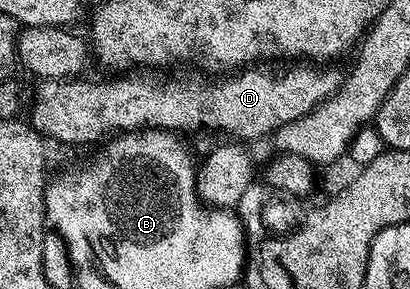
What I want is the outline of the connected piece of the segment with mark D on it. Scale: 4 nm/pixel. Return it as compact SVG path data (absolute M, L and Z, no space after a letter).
M255 64L250 68L240 69L232 78L219 78L216 82L182 82L179 78L127 78L131 76L119 76L116 82L83 82L84 80L43 80L38 83L39 87L35 90L35 103L30 103L29 114L31 110L31 118L29 124L44 139L52 138L55 142L64 142L67 146L87 146L90 142L102 143L104 140L110 139L112 136L130 132L133 130L142 130L144 128L154 128L157 130L166 130L168 132L180 132L179 130L195 130L199 125L208 126L211 130L224 130L227 134L236 134L234 136L239 140L263 140L268 136L274 135L275 131L285 124L297 120L299 117L305 116L311 110L315 110L323 103L326 98L331 98L337 91L339 85L342 84L344 75L338 74L331 64L287 64L284 70L270 70L270 65Z

